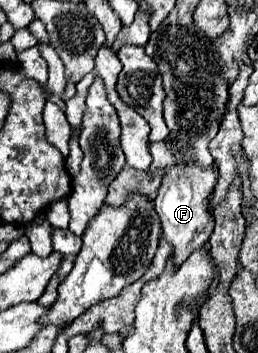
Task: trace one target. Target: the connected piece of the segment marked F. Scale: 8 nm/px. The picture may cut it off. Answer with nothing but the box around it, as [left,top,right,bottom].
[155,162,217,264]

